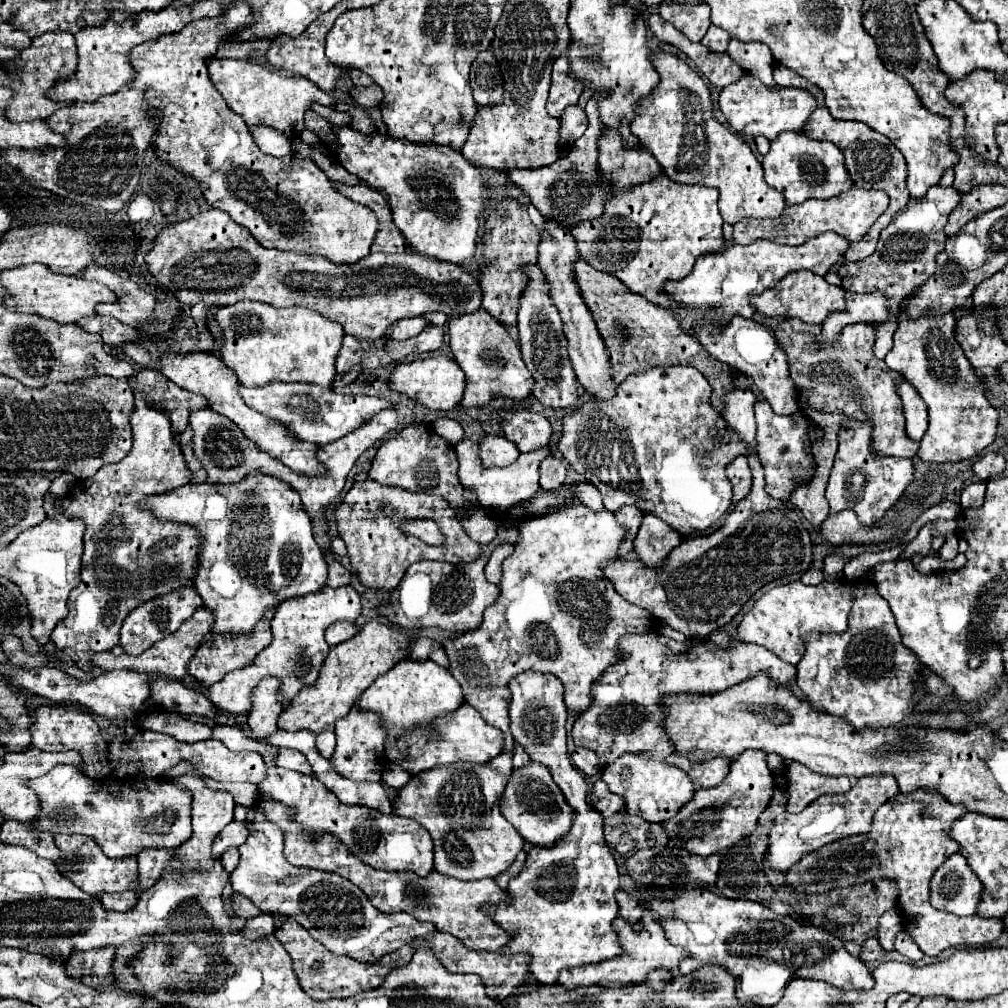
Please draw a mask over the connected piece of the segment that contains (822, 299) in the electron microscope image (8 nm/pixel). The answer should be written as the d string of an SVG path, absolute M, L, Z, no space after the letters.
M793 272L793 274L787 274L775 288L765 290L765 294L753 298L753 306L757 308L759 314L765 314L777 320L801 318L803 322L821 324L829 314L845 310L845 292L841 292L839 286L827 284L825 278L813 272Z

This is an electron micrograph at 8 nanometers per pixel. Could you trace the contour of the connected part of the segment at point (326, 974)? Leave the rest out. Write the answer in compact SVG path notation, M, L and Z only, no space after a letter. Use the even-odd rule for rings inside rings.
M289 920L285 922L281 928L275 930L275 938L283 944L283 948L289 952L289 956L293 958L293 968L295 974L301 982L301 988L313 998L313 1000L329 1000L329 998L351 998L353 994L359 994L363 990L373 990L379 988L385 980L385 976L393 970L393 968L401 968L407 966L413 958L413 944L403 946L397 952L385 954L379 962L373 964L365 964L365 962L357 962L349 956L339 956L333 954L329 950L325 950L325 946L321 946L317 940L313 940L309 936L309 932L305 928L301 928L301 924Z

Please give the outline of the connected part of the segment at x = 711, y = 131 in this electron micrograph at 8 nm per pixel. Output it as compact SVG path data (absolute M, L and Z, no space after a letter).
M653 50L649 58L661 80L651 94L637 104L637 118L631 122L631 132L639 142L649 146L669 178L683 184L717 188L725 222L735 224L745 218L777 218L785 208L783 194L765 182L763 168L749 144L715 120L711 92L703 78L671 52Z

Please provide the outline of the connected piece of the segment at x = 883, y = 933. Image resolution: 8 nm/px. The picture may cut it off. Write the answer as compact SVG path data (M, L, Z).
M891 908L889 912L885 912L881 918L879 918L879 932L877 932L877 940L879 944L883 946L883 950L887 952L893 952L893 942L895 942L895 936L903 930L903 922L901 922L901 916L897 914L895 908Z

